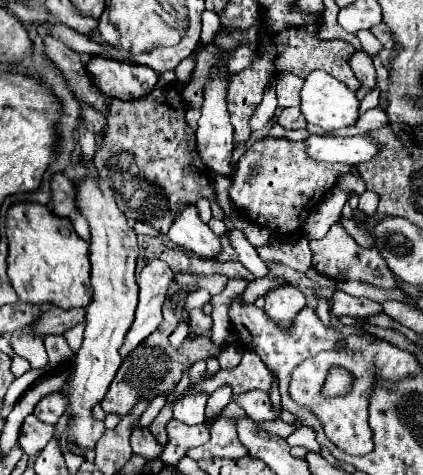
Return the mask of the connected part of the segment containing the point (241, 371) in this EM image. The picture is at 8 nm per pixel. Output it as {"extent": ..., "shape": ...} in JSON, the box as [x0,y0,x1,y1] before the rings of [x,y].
{"extent":[198,352,274,395],"shape":[[[244,352],[242,362],[233,370],[219,370],[211,379],[199,383],[198,391],[211,394],[223,385],[229,385],[233,389],[233,394],[238,395],[246,390],[264,390],[268,392],[274,382],[272,372],[258,354],[254,352]]]}

